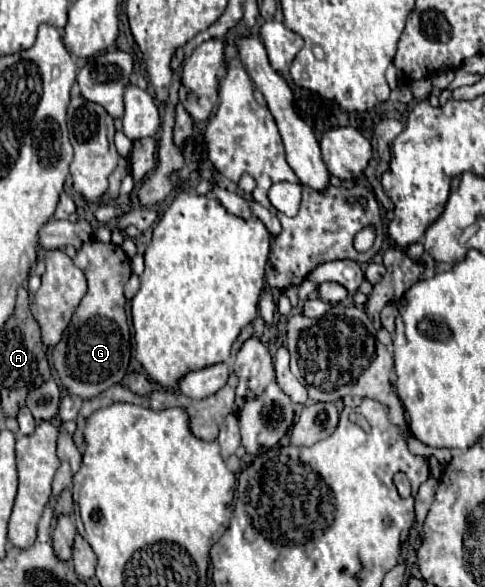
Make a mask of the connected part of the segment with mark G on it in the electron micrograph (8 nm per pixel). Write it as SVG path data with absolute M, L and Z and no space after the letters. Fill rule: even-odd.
M95 239L83 243L73 261L85 273L89 289L81 299L63 341L55 345L51 355L61 383L77 397L91 399L107 387L119 383L129 365L131 335L125 315L125 283L131 277L131 261L119 245Z

